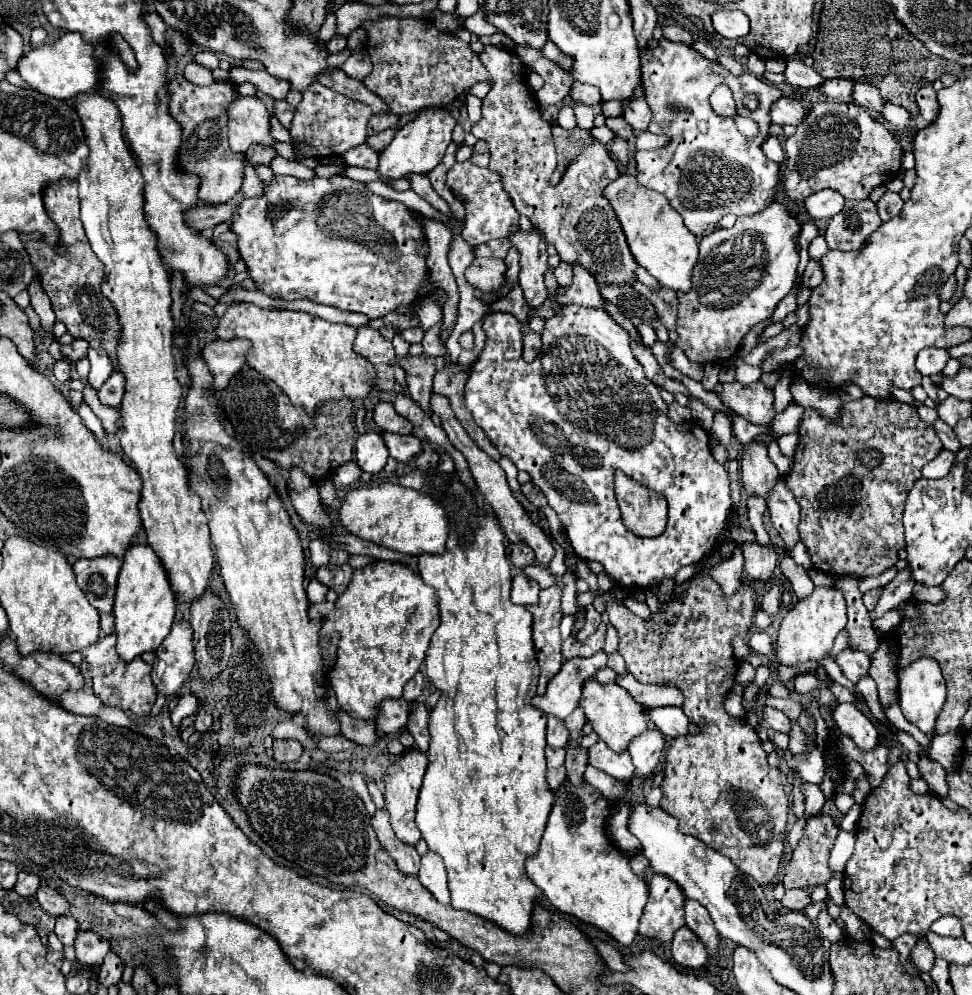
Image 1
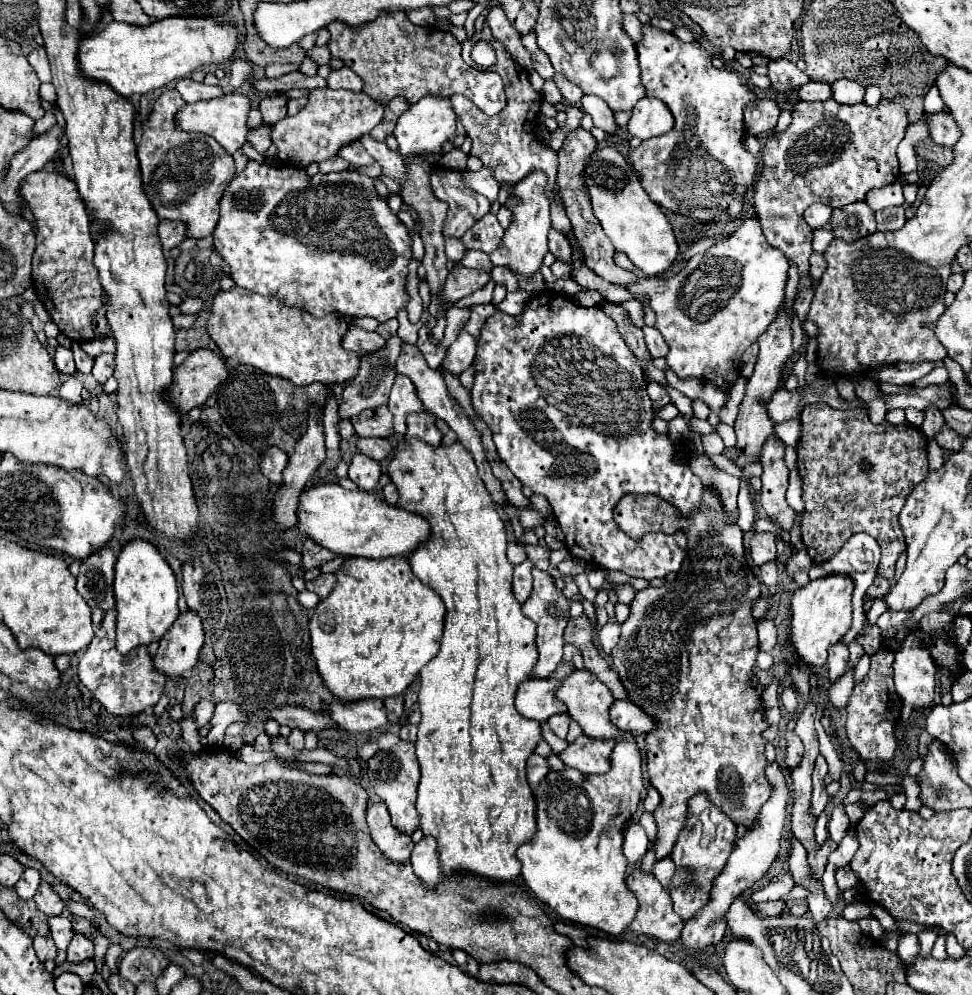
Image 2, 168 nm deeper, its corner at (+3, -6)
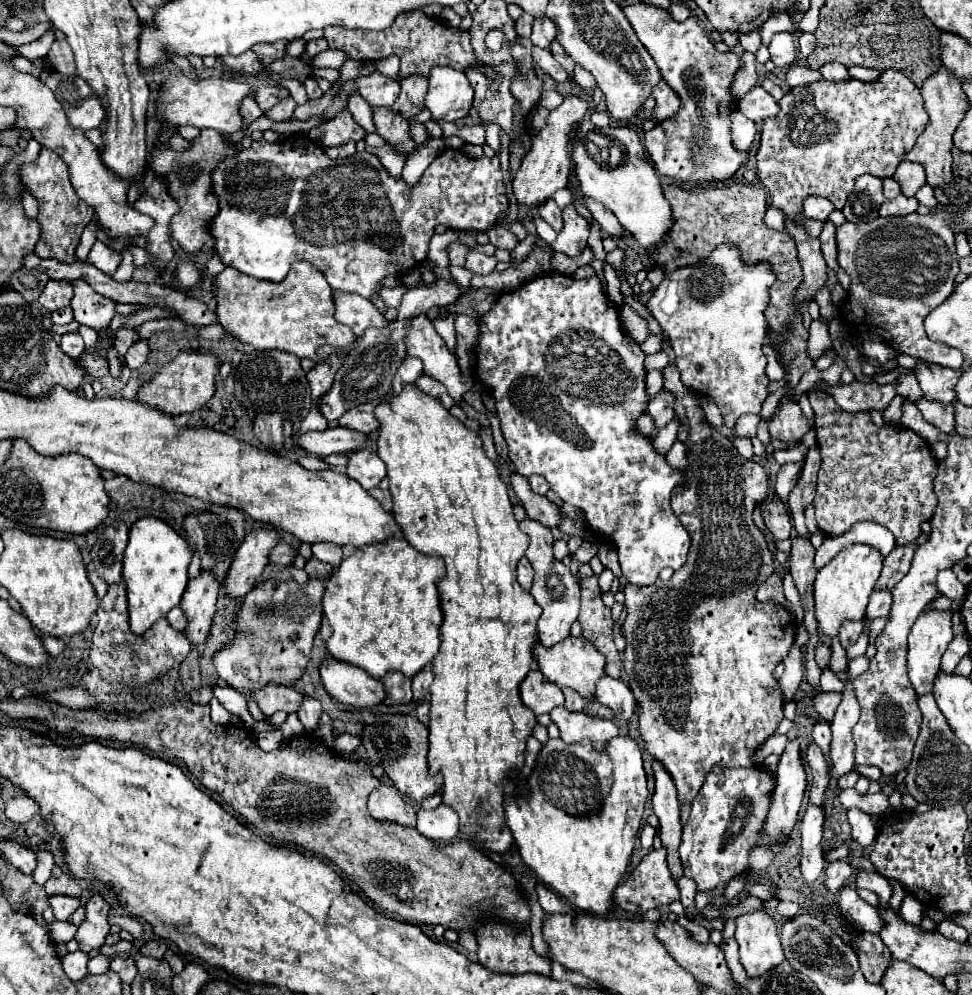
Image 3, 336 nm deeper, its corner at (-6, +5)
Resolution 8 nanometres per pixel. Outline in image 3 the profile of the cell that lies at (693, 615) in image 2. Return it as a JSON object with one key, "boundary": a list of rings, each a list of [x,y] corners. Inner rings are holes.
{"boundary":[[[674,362],[662,368],[662,376],[664,390],[674,396],[674,412],[680,422],[678,440],[688,448],[688,470],[684,470],[684,480],[672,492],[672,510],[690,532],[692,546],[686,564],[670,580],[658,580],[652,586],[624,586],[624,606],[628,610],[624,622],[624,670],[640,708],[638,730],[646,742],[646,750],[672,774],[680,802],[690,802],[714,764],[754,766],[754,750],[774,734],[778,722],[784,718],[784,698],[772,672],[792,648],[796,618],[784,606],[756,600],[760,582],[774,572],[774,554],[752,520],[756,504],[768,492],[764,466],[740,456],[724,434],[706,424],[700,402],[682,386]]]}

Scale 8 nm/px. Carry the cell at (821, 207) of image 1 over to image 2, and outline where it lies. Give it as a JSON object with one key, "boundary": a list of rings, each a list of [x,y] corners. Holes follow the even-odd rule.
{"boundary":[[[813,203],[805,211],[805,221],[807,221],[807,225],[811,229],[821,229],[821,227],[825,227],[829,223],[831,213],[833,213],[833,209],[829,205],[825,205],[825,203]]]}

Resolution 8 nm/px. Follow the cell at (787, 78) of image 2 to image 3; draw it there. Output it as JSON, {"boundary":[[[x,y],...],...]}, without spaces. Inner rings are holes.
{"boundary":[[[788,32],[774,34],[768,50],[770,50],[770,60],[776,66],[792,66],[796,60],[796,46],[794,46],[792,34]]]}

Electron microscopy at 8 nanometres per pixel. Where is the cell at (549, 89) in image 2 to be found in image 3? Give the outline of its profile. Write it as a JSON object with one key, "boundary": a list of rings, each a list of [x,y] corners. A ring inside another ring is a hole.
{"boundary":[[[534,48],[532,54],[534,54],[536,66],[540,66],[542,70],[546,70],[546,74],[550,74],[556,82],[566,82],[568,80],[566,70],[554,60],[554,56],[550,54],[550,50],[546,50],[546,48]]]}

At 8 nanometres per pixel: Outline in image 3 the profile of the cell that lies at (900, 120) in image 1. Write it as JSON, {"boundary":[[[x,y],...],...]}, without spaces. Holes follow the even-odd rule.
{"boundary":[[[850,66],[848,74],[852,78],[856,78],[856,80],[874,80],[878,76],[878,70],[866,70],[866,68],[854,68],[854,66]]]}

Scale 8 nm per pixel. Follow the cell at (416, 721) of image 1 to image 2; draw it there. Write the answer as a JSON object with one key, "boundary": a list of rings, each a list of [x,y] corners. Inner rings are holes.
{"boundary":[[[403,695],[385,699],[385,707],[387,707],[387,713],[389,713],[389,721],[391,723],[397,723],[397,721],[403,719]]]}

